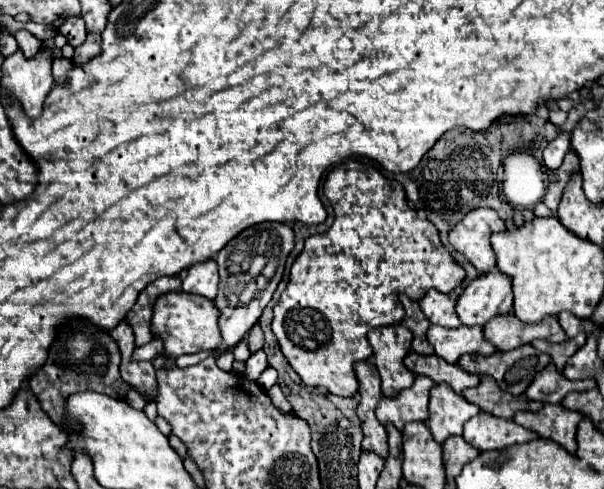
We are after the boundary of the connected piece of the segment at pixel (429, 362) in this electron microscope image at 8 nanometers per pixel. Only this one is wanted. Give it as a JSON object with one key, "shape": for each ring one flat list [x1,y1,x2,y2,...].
{"shape":[[410,352,404,360,406,368,412,372,412,374,424,374,428,378,434,380,434,384,448,384,454,392,462,392,466,388,472,388,472,386,478,386,480,384,480,378,474,374,468,374,464,372,460,366,456,364,448,364,446,360,442,360,440,356,432,354,432,356,420,356,416,352]]}

